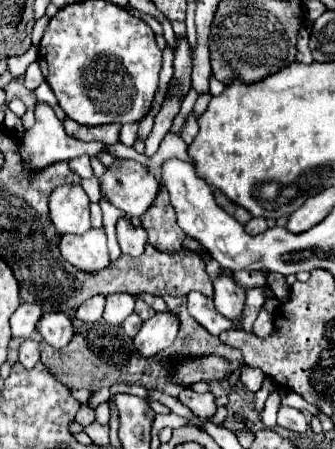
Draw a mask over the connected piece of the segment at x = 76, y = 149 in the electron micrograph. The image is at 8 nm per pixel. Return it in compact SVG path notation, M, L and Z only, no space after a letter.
M38 101L36 107L34 107L34 113L36 113L36 123L32 129L28 129L22 139L20 139L20 155L24 159L24 165L28 171L40 171L56 161L70 161L74 157L80 157L80 155L90 155L90 157L96 157L100 153L106 151L106 145L104 143L86 143L86 141L80 141L80 139L74 139L70 137L64 127L62 127L62 121L58 121L58 117L54 115L52 107L44 101Z

